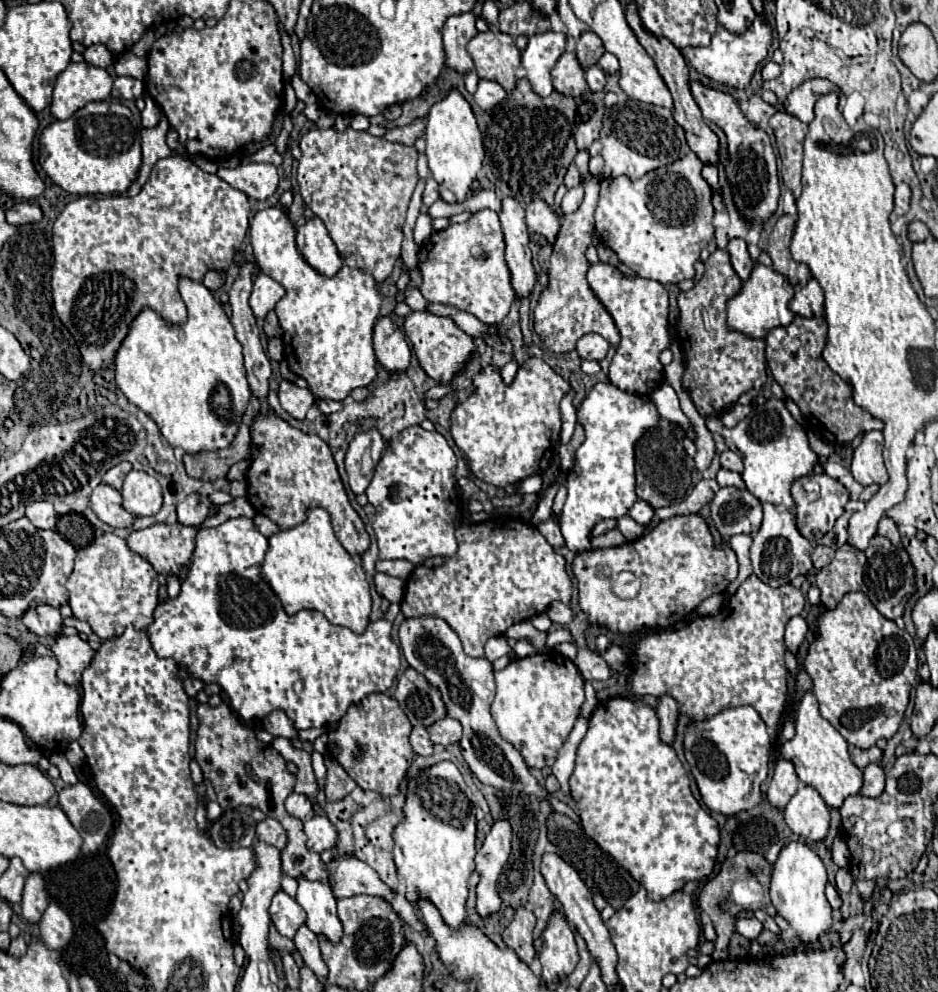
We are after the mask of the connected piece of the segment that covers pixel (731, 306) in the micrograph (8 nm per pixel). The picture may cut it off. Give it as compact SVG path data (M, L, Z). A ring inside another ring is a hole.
M757 263L747 281L743 281L741 291L727 301L727 329L739 331L751 339L765 339L773 327L785 327L793 321L793 313L789 311L789 301L793 297L791 283L775 273L771 267Z

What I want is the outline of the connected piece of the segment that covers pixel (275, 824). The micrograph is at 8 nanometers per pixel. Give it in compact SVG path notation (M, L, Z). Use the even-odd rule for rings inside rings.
M267 817L267 819L257 823L257 839L277 847L279 851L287 845L287 833L285 833L285 829L279 825L279 821L275 821L271 817Z

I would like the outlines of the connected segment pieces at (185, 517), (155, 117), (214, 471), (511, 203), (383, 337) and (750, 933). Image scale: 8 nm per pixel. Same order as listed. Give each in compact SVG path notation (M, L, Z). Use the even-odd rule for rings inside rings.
M191 493L189 497L185 497L185 501L181 501L177 505L177 517L179 523L183 525L199 525L207 519L207 511L209 511L209 497L201 495L201 493Z
M145 97L145 109L143 109L141 117L143 117L143 127L155 127L161 121L163 111L151 97Z
M199 453L199 457L183 457L185 471L189 477L199 481L213 483L219 477L225 477L229 471L229 465L225 465L217 453Z
M503 197L499 221L505 235L505 245L507 245L505 259L511 269L511 285L517 297L521 299L533 291L533 285L537 281L537 273L531 265L529 233L525 225L523 205L513 197Z
M381 317L373 329L373 347L375 357L385 371L405 371L409 367L411 349L405 341L405 335L395 327L387 317Z
M737 917L735 919L735 931L753 941L763 931L763 923L759 919L755 919L755 917Z

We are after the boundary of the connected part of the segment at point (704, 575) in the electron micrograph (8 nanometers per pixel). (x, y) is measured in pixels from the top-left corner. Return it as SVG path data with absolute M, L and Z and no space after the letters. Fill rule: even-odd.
M693 513L661 521L647 535L619 547L577 553L571 569L577 579L579 607L589 623L633 637L643 627L669 629L681 623L701 601L727 589L737 577L739 563L731 549L713 547L707 523ZM621 571L631 571L641 579L641 591L635 599L625 601L611 591L611 579Z

